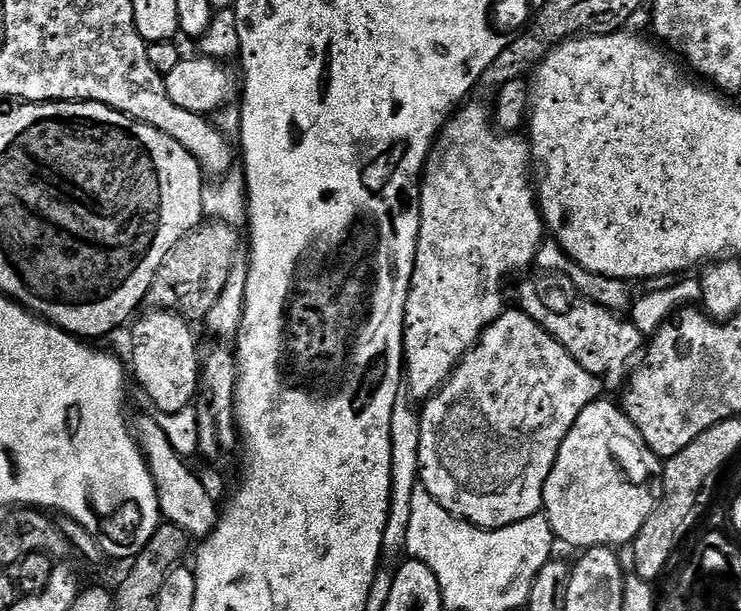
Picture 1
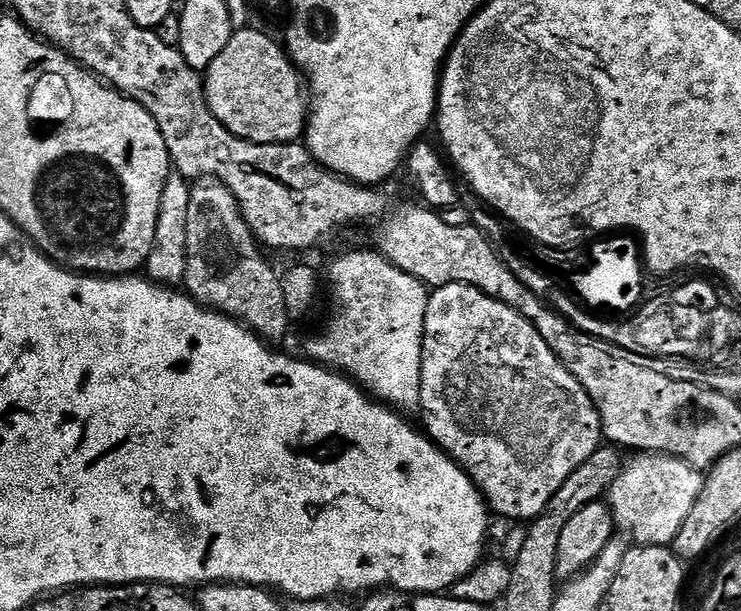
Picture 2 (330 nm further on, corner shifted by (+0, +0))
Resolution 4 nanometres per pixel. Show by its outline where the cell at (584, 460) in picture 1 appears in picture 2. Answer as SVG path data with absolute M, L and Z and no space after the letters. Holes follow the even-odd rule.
M642 452L633 457L629 464L627 461L621 467L606 493L612 521L621 533L629 532L637 545L671 545L678 530L682 530L682 522L686 522L686 514L690 514L694 502L702 494L705 473L685 460L658 452Z

